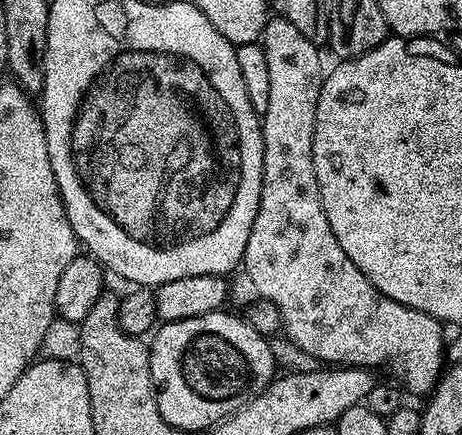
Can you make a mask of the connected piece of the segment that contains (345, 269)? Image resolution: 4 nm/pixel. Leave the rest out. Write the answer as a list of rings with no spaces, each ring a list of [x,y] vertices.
[[[284,16],[268,19],[261,43],[265,59],[269,61],[269,106],[262,113],[263,125],[263,185],[257,218],[253,218],[253,230],[249,230],[249,242],[241,261],[242,271],[247,271],[255,296],[268,300],[280,312],[282,331],[304,352],[315,360],[323,360],[327,366],[378,369],[378,364],[388,364],[399,375],[398,383],[408,393],[434,392],[445,368],[444,325],[421,310],[401,306],[393,298],[383,296],[349,262],[349,254],[341,250],[341,242],[329,230],[329,218],[321,206],[321,194],[317,186],[317,174],[313,170],[313,134],[317,122],[317,102],[321,98],[321,86],[325,67],[319,61],[320,49],[305,34],[299,33]]]

